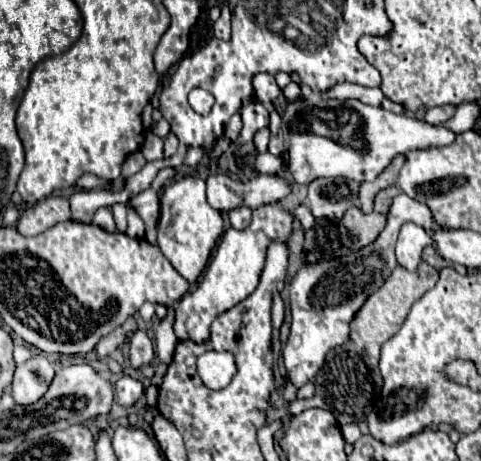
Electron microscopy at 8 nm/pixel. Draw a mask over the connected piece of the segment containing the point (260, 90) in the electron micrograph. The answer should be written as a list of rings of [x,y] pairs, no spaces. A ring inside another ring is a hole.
[[[257,74],[253,78],[253,90],[255,90],[255,96],[261,100],[261,102],[275,102],[271,98],[267,98],[267,86],[269,86],[269,76],[267,74]]]

